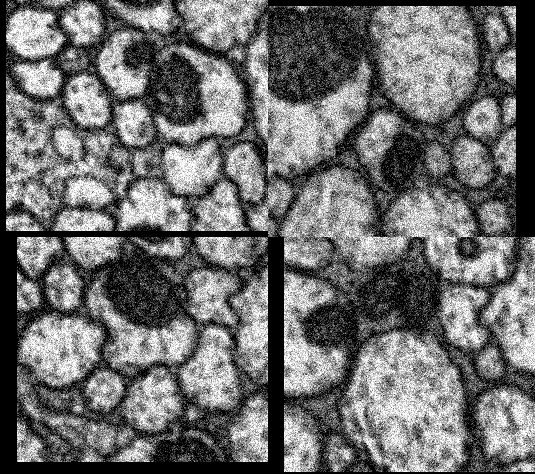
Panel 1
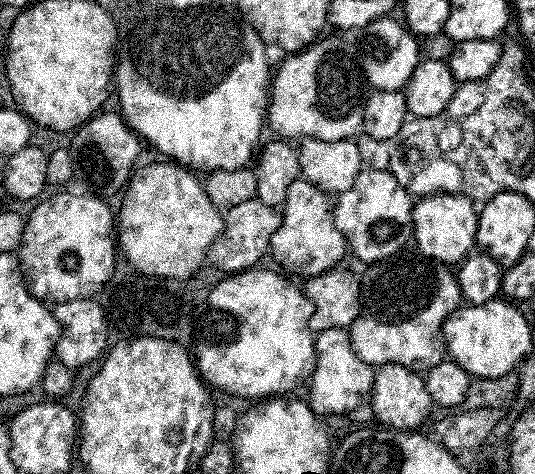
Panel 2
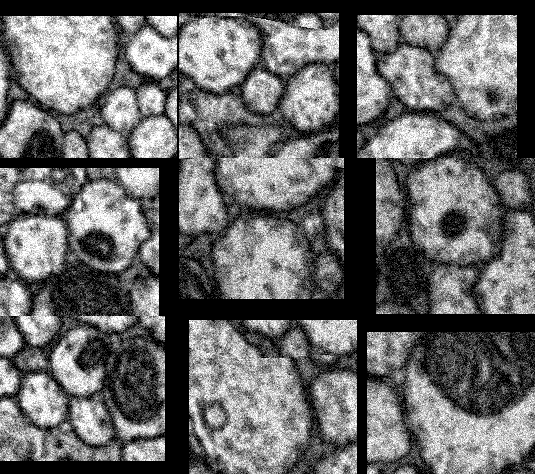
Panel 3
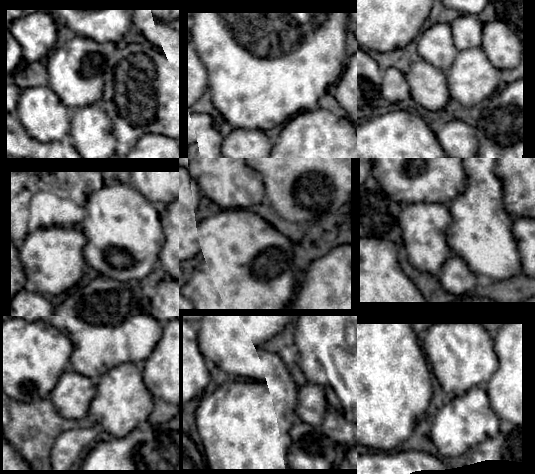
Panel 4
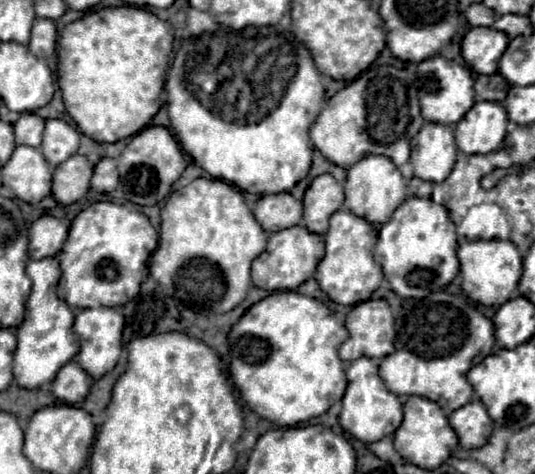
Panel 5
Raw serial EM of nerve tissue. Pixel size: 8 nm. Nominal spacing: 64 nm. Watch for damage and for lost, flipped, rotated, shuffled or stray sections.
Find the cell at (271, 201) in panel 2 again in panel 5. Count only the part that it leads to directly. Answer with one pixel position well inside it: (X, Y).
(324, 197)

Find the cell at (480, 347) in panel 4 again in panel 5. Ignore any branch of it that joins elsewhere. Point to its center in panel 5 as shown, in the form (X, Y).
(58, 437)

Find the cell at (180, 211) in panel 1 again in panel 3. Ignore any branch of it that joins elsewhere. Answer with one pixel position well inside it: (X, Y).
(106, 227)

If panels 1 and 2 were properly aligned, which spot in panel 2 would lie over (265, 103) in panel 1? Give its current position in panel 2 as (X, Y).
(251, 106)

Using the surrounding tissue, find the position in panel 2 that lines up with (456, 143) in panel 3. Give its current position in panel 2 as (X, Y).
(214, 304)

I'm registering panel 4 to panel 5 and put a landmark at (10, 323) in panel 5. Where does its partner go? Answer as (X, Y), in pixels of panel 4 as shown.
(515, 211)

